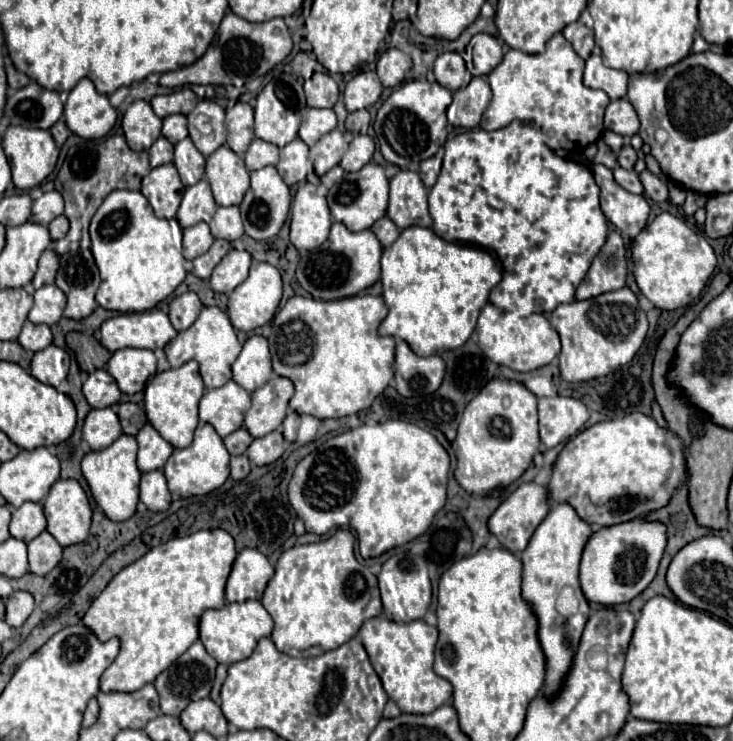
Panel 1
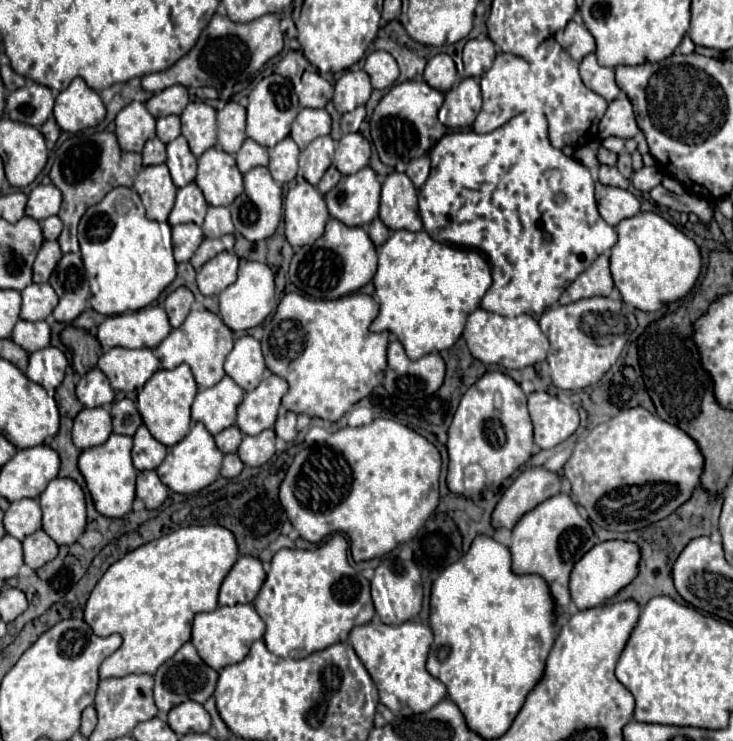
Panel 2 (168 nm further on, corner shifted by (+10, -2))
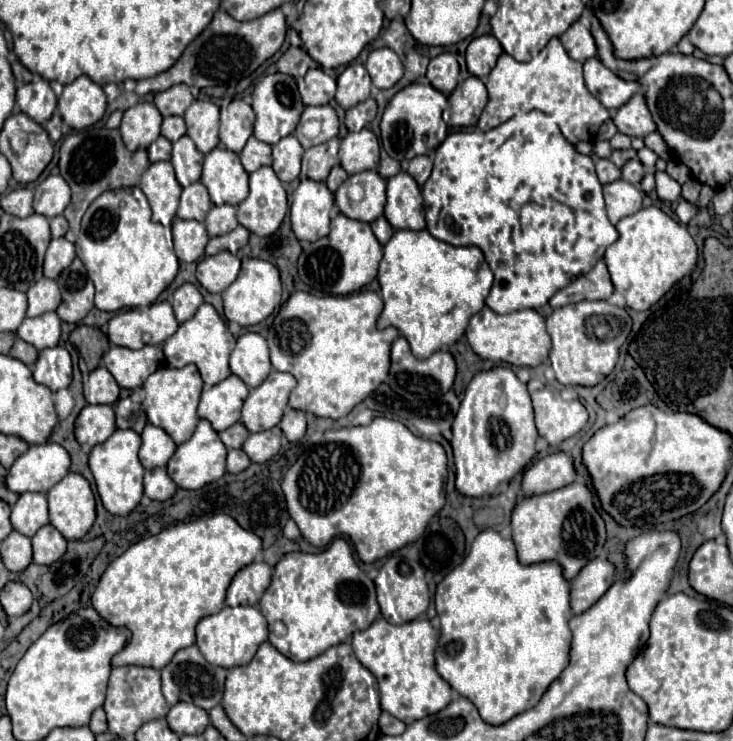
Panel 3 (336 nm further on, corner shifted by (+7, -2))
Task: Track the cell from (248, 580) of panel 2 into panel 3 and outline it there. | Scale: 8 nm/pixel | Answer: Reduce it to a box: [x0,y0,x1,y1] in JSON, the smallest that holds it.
[226,561,272,607]

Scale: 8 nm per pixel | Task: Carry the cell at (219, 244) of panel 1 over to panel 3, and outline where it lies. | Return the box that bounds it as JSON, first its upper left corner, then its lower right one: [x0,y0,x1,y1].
[206,225,250,255]

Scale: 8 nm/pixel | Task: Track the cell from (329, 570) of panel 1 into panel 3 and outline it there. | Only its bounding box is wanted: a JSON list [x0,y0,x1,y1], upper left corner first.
[260,539,380,661]

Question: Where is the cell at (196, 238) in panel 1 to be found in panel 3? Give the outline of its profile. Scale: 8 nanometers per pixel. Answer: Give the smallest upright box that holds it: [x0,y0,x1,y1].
[172,219,210,263]

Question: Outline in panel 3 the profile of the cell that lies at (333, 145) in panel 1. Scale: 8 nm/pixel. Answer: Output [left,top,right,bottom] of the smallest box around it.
[302,138,340,181]

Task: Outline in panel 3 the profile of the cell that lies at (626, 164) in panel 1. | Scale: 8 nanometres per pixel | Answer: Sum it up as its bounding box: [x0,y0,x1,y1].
[622,159,644,187]

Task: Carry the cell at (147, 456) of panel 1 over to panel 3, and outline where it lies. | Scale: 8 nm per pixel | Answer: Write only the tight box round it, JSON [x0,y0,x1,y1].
[140,425,176,469]

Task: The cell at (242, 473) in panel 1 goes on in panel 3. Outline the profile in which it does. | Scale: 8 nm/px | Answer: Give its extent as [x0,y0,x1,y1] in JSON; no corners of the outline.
[226,449,250,473]

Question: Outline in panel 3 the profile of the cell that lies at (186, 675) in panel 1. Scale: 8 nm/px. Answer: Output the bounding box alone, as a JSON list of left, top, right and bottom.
[162,645,226,711]

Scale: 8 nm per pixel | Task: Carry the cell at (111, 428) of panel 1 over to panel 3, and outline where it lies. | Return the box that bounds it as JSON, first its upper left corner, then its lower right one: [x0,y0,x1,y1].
[76,405,116,445]

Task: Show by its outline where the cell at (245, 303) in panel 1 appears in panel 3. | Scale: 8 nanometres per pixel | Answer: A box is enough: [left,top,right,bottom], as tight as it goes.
[222,259,282,327]

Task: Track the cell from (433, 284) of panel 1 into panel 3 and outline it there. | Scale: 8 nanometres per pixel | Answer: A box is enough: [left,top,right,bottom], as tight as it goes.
[378,229,492,359]

